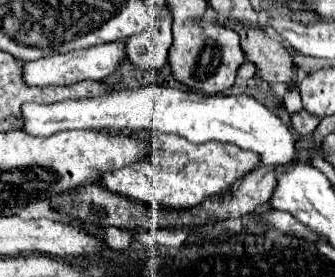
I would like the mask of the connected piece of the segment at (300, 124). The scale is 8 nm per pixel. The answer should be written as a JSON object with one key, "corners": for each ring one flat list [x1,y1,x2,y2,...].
{"corners":[[299,110,299,112,291,114,291,124,301,136,309,136,313,132,313,128,319,124,319,120,315,116,311,116,309,112]]}

